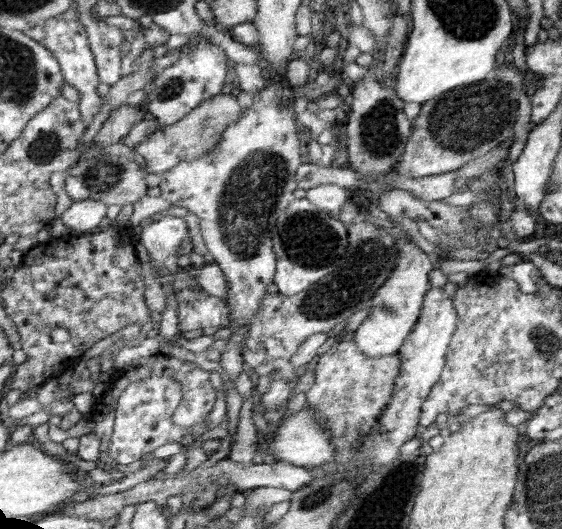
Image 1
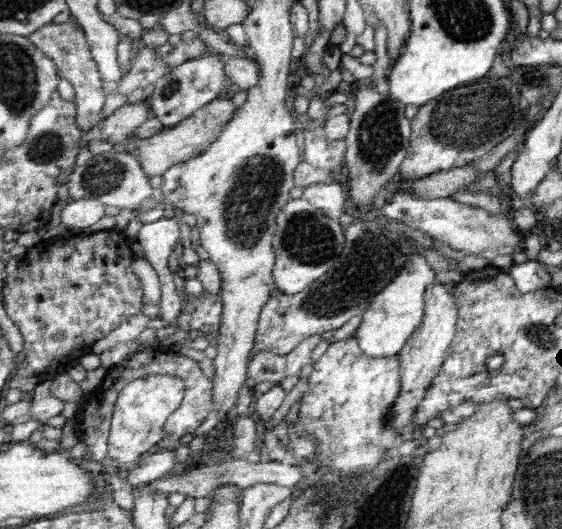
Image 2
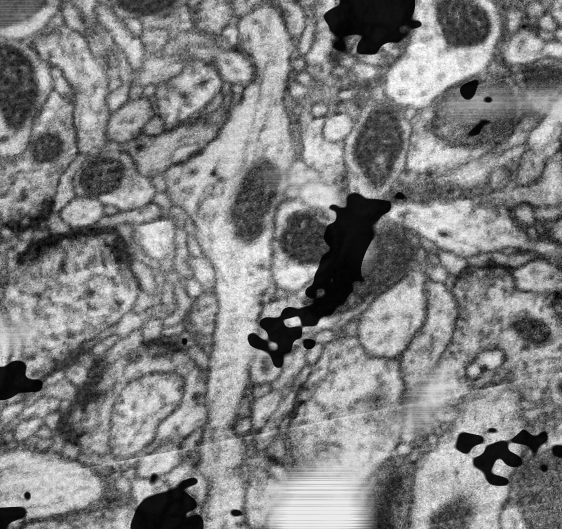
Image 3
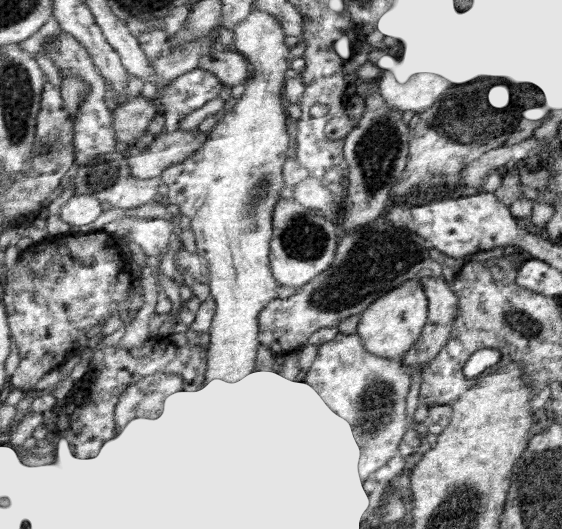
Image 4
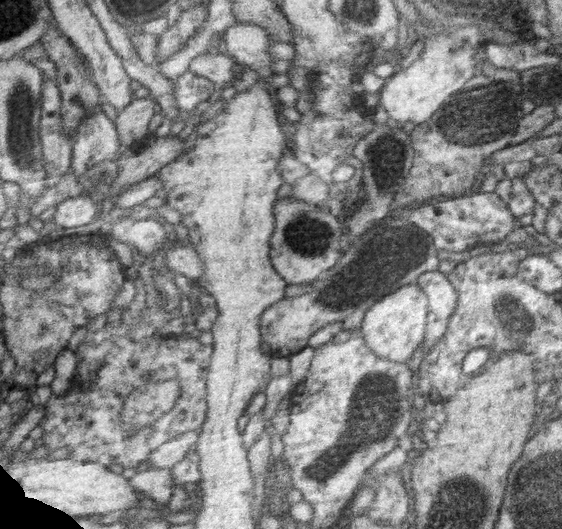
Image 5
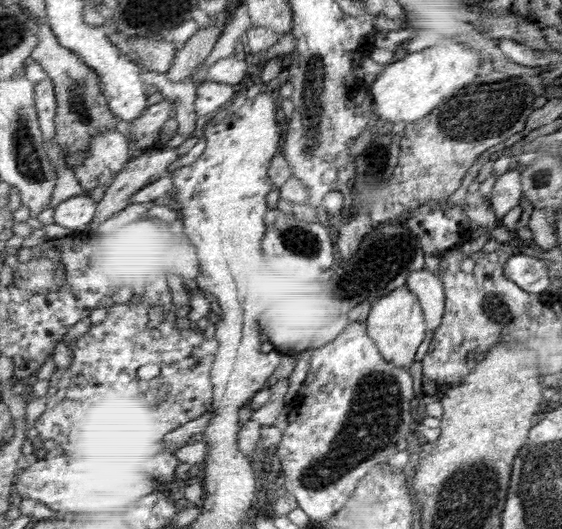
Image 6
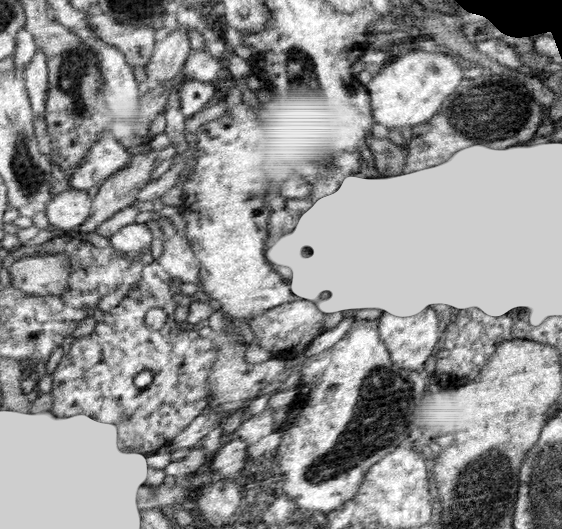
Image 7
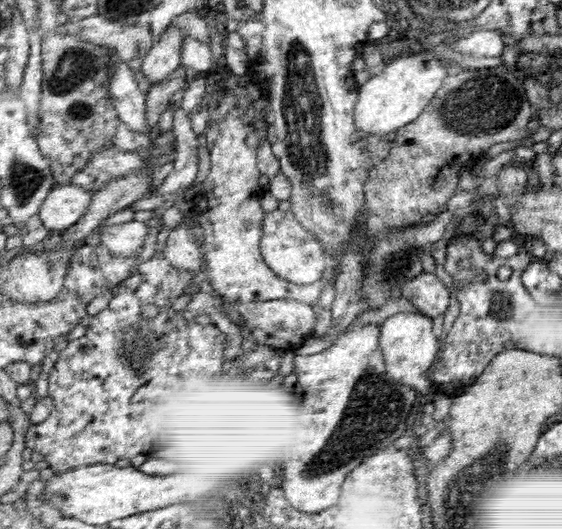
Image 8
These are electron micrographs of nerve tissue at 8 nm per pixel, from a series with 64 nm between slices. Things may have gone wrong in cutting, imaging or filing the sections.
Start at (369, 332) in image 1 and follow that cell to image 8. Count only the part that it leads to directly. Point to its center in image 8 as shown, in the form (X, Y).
(409, 341)

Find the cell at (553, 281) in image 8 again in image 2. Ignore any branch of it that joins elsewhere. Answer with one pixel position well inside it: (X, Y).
(532, 276)

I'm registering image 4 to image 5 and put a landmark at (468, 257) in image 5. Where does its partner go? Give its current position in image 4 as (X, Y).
(466, 259)

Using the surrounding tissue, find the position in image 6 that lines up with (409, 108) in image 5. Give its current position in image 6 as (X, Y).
(405, 100)

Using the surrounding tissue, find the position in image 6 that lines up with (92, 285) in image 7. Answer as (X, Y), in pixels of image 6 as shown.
(90, 284)

